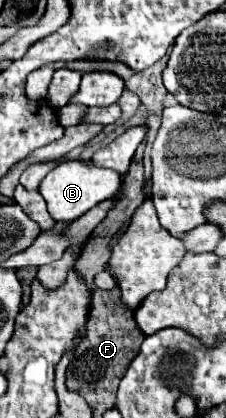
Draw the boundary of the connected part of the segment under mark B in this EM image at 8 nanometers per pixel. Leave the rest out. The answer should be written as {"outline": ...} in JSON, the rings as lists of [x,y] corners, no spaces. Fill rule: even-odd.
{"outline":[[[71,160],[57,164],[39,184],[39,192],[45,198],[49,214],[53,216],[55,222],[71,222],[83,216],[99,202],[113,198],[119,188],[121,188],[121,174],[107,168],[97,168],[85,160]]]}

